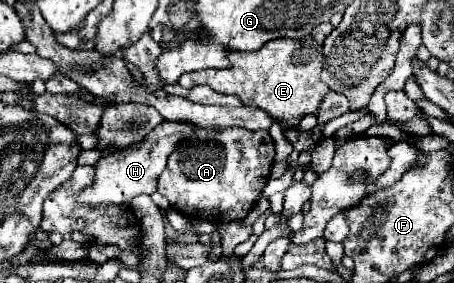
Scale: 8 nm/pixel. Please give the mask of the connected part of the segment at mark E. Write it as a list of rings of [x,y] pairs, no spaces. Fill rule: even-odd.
[[[311,37],[273,39],[259,51],[229,51],[227,57],[231,61],[231,67],[181,75],[179,85],[191,89],[203,83],[219,93],[237,95],[243,105],[259,107],[275,121],[285,121],[291,127],[297,127],[305,115],[315,113],[319,109],[323,93],[329,89],[321,81],[321,45]]]

